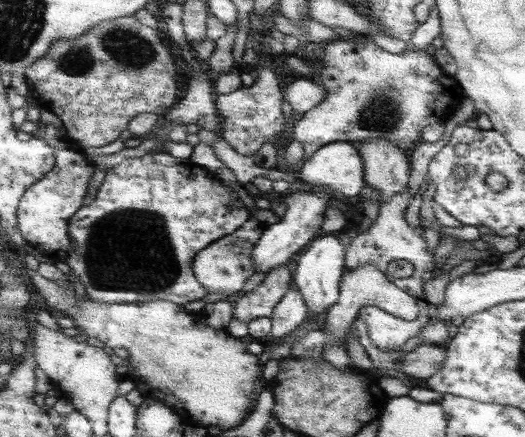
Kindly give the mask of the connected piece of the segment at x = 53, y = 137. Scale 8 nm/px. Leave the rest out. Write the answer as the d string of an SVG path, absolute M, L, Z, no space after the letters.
M40 122L33 137L44 139L54 148L55 164L42 179L28 187L20 198L17 207L17 229L30 245L38 245L38 248L43 250L50 249L50 252L72 251L68 220L83 206L82 200L88 193L90 178L94 175L96 166L91 158L81 153L81 150L76 148L68 137L61 135L59 129L52 124Z

